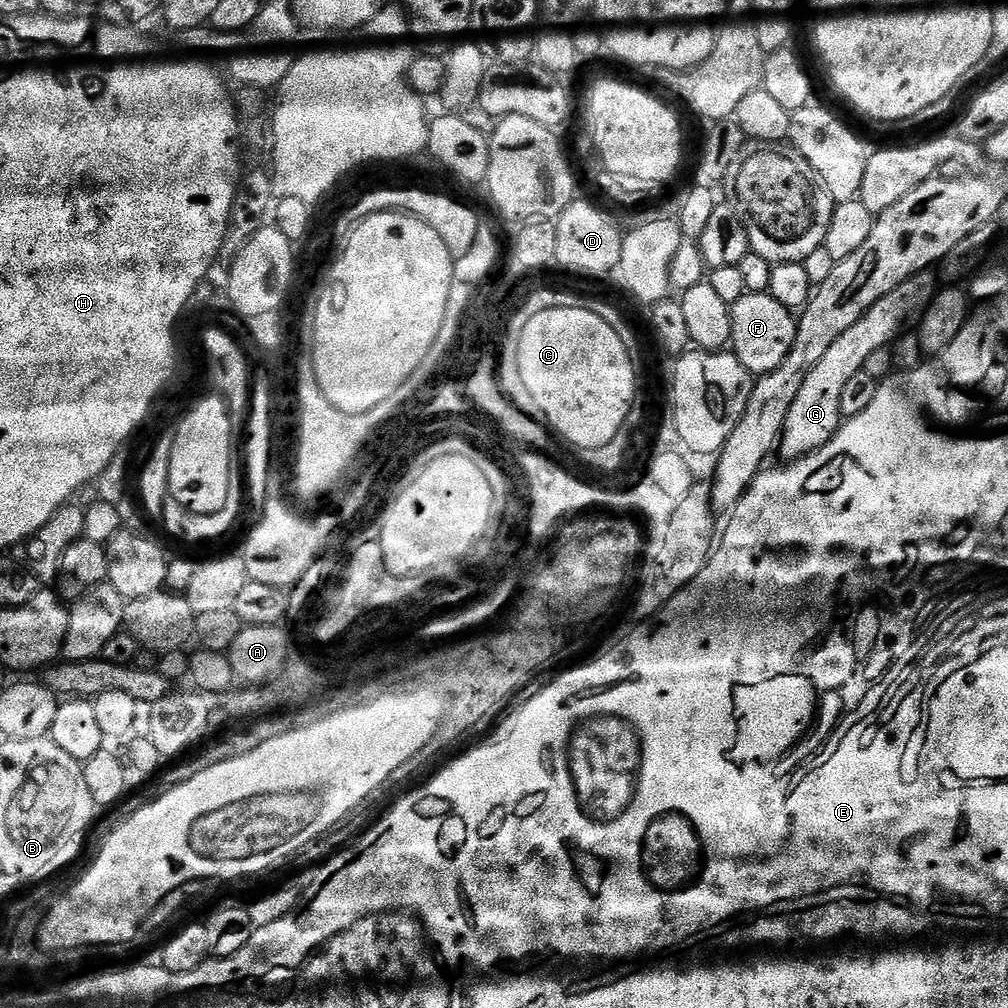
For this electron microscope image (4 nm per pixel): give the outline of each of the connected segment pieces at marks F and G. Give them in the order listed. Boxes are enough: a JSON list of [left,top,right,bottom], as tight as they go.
[[731,292,796,377],[778,271,938,462]]

